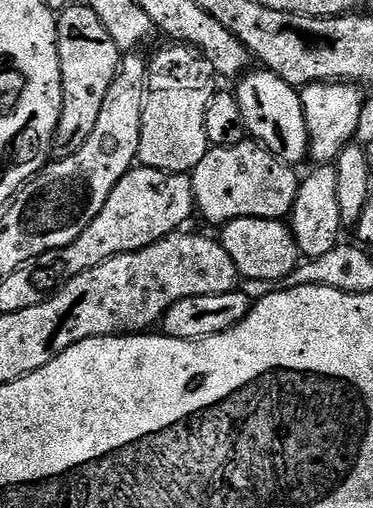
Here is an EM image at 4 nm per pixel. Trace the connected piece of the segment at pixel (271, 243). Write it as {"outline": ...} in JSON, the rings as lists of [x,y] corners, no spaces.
{"outline":[[[243,217],[223,226],[219,241],[227,254],[234,259],[241,278],[249,281],[280,283],[287,280],[300,263],[297,243],[291,228],[280,219],[266,220],[261,217]]]}

